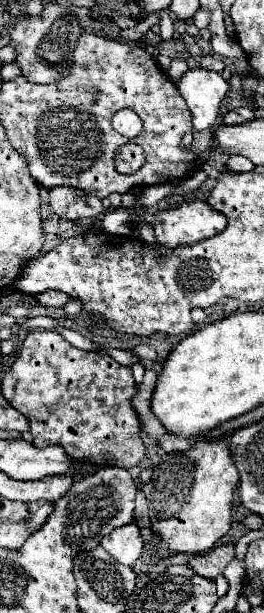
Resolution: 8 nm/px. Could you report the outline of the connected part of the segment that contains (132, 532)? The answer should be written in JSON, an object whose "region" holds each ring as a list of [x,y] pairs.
{"region":[[[129,523],[127,527],[111,531],[111,535],[103,539],[101,547],[107,549],[119,563],[133,567],[133,563],[141,557],[143,551],[143,539],[139,527],[135,523]]]}

